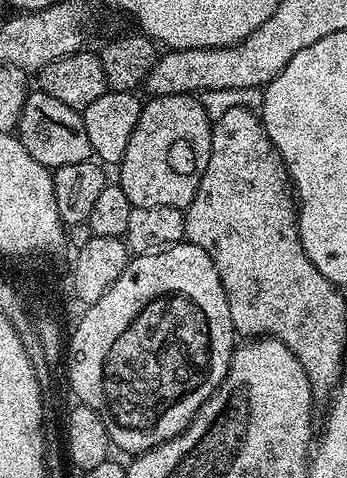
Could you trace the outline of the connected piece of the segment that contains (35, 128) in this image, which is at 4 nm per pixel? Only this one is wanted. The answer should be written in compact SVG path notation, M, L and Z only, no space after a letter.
M40 89L31 90L27 94L16 134L24 149L28 149L28 153L36 157L40 165L51 169L89 163L94 155L92 141L88 141L88 132L84 130L81 110L64 105L64 101L56 101L56 97L48 97L48 93Z

